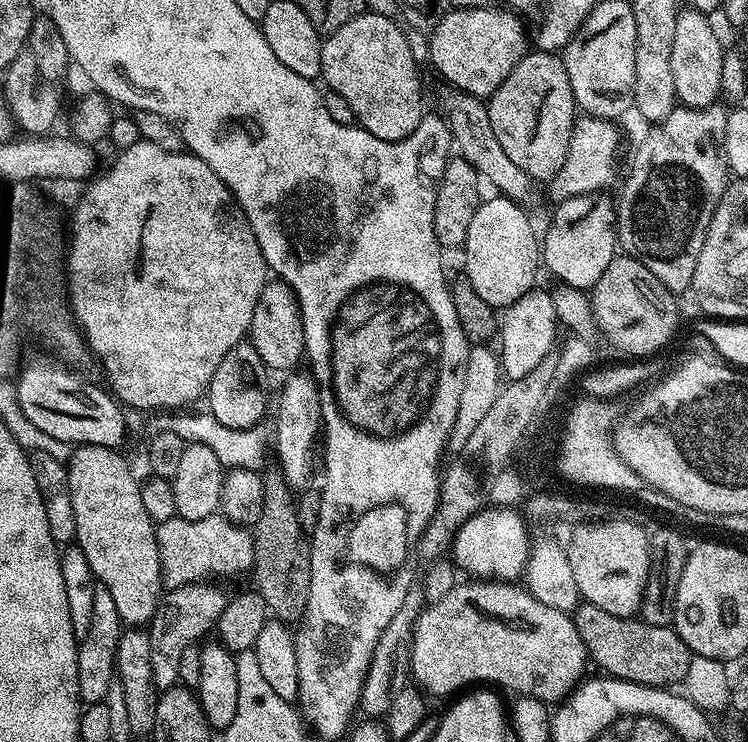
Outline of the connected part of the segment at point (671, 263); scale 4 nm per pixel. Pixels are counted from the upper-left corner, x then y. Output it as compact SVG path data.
M717 102L711 104L708 108L685 108L677 106L673 108L672 113L661 120L659 124L649 127L647 130L648 137L641 142L636 148L636 157L632 160L632 173L628 176L628 181L624 184L624 193L621 194L620 200L618 196L618 244L627 255L632 256L638 262L642 262L642 266L646 266L646 270L650 270L650 274L654 274L654 278L658 278L658 282L662 282L662 286L666 286L673 294L687 293L692 287L692 279L694 278L694 270L698 266L698 254L702 254L702 246L708 237L710 230L710 222L714 218L716 208L720 201L724 199L724 193L728 191L730 183L730 173L728 163L726 162L726 154L724 153L724 143L726 142L726 118L729 109L723 108L723 103Z

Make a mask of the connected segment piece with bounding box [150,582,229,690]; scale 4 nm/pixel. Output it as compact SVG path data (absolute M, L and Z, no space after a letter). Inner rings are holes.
M203 582L184 585L181 588L173 588L163 597L162 603L155 616L150 621L150 662L154 670L154 682L157 689L165 690L177 687L180 684L180 667L182 666L182 654L187 648L193 647L197 642L203 641L209 631L213 631L214 625L220 619L222 610L228 604L229 597L224 596L220 588L215 588L215 583Z

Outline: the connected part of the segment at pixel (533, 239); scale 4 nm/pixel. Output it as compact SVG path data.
M506 196L493 197L481 202L470 222L470 234L466 234L462 249L462 272L470 278L481 298L486 298L493 308L504 310L537 287L536 275L542 272L542 240L538 232L536 236L532 220L521 205Z

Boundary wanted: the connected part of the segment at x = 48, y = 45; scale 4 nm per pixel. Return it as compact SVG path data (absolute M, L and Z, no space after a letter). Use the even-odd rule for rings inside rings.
M37 15L29 28L28 37L21 52L10 62L3 73L4 92L2 98L8 104L15 127L24 134L48 134L56 124L60 112L60 99L64 96L64 75L70 69L70 57L58 26L54 26L51 16Z

